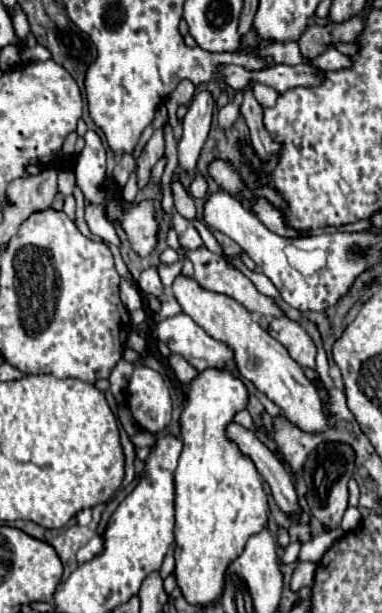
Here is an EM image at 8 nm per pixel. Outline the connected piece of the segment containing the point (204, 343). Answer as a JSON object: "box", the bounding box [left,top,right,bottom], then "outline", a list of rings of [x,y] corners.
{"box":[155,313,235,371],"outline":[[[179,313],[155,327],[155,335],[173,353],[185,357],[197,371],[205,369],[229,369],[235,371],[233,349],[223,341],[209,337],[189,315]]]}

